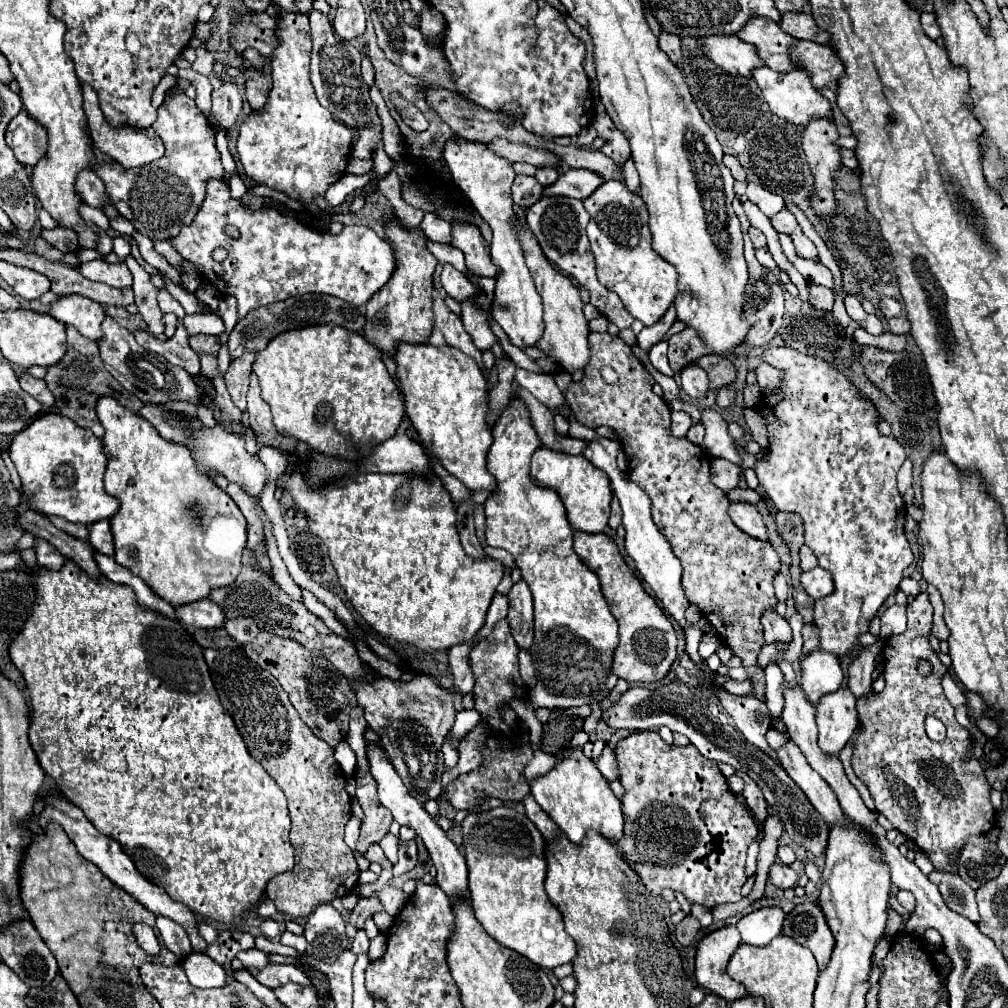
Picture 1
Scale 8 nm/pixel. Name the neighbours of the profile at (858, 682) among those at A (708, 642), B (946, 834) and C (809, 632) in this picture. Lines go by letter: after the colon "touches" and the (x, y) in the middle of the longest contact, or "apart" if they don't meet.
A: apart
B: touches (882, 652)
C: apart

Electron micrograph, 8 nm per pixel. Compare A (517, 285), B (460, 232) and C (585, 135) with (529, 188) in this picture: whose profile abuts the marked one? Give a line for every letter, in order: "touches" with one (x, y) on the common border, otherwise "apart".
A: touches (511, 193)
B: apart
C: apart

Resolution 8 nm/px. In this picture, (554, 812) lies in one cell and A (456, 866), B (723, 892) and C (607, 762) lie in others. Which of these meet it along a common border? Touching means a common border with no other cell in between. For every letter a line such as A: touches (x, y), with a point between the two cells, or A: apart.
A: apart
B: touches (623, 822)
C: touches (601, 772)

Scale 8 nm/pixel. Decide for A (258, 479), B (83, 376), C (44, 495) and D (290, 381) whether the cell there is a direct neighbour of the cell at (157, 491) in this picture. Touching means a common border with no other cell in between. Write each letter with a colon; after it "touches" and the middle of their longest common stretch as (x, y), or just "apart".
A: touches (196, 463)
B: touches (118, 402)
C: touches (103, 479)
D: apart

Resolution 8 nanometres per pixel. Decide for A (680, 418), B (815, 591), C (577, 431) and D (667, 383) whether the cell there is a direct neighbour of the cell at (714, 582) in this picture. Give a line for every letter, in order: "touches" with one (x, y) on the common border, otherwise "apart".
A: touches (671, 430)
B: apart
C: touches (581, 423)
D: touches (649, 373)

